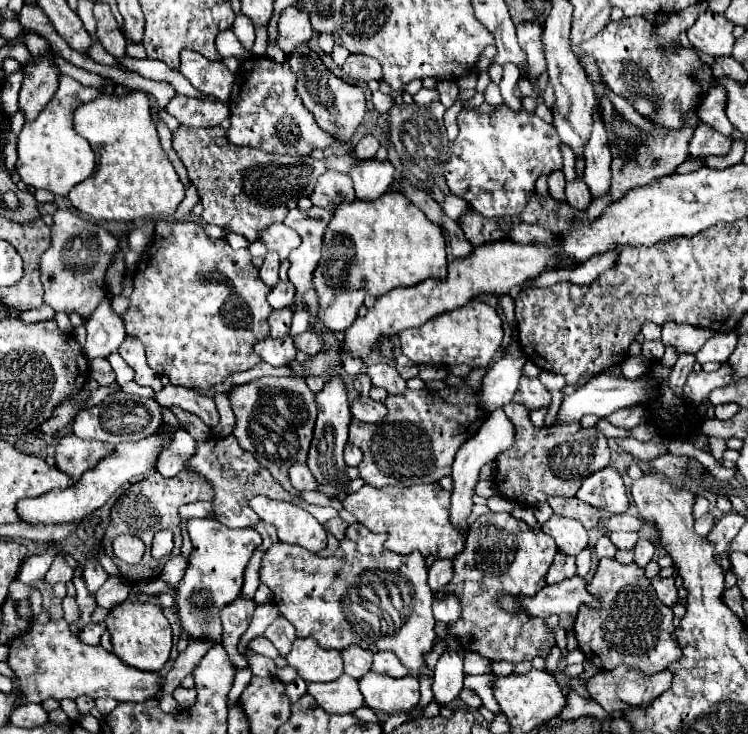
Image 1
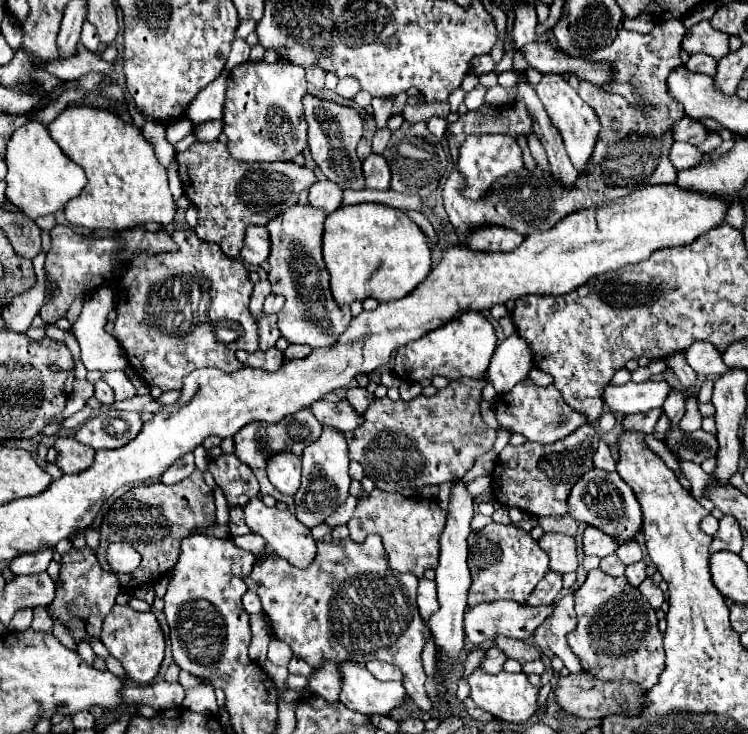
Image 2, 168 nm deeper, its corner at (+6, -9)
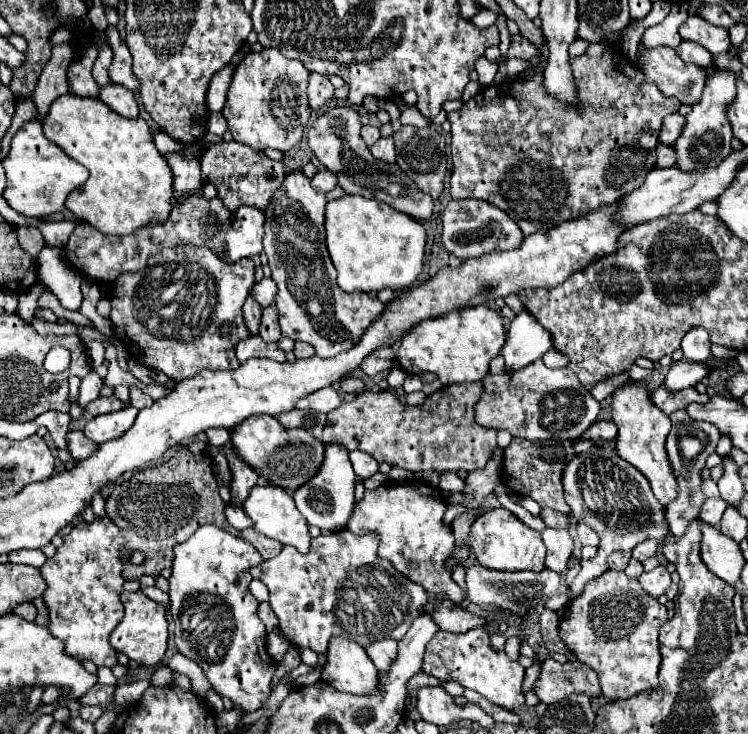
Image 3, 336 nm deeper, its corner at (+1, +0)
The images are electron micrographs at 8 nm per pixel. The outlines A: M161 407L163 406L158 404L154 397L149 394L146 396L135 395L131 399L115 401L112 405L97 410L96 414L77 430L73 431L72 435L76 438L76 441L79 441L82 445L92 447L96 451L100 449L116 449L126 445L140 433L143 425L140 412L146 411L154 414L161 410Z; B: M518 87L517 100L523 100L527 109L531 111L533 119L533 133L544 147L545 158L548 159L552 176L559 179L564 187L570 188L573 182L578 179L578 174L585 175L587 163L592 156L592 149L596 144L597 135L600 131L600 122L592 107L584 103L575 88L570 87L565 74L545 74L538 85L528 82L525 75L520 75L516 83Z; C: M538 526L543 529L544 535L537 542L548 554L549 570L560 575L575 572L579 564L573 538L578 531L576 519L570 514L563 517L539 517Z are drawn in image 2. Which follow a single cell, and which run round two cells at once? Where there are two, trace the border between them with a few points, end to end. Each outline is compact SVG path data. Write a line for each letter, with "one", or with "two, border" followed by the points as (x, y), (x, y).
A: two, border (108, 408), (135, 411), (139, 414)
B: two, border (532, 85), (531, 89), (539, 99), (551, 124), (559, 133), (567, 156), (578, 173)
C: two, border (544, 533), (561, 532), (572, 536)

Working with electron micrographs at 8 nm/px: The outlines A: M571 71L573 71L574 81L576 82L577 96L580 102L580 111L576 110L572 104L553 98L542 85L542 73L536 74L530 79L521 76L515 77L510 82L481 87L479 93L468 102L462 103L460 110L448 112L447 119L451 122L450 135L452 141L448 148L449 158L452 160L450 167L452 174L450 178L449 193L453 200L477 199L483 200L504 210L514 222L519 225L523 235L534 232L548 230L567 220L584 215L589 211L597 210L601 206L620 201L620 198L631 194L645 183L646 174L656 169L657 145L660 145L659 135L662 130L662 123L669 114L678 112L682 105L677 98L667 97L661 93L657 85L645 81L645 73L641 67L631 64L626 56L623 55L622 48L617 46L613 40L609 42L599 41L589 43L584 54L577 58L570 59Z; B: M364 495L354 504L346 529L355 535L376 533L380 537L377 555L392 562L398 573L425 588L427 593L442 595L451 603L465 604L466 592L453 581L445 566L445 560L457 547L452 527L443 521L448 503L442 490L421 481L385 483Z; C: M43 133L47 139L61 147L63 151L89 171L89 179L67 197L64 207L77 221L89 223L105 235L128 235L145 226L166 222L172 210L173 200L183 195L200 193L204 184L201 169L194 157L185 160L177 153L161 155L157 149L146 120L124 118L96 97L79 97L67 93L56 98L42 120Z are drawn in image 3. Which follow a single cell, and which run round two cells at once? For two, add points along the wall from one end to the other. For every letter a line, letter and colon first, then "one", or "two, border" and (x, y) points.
A: one
B: one
C: two, border (165, 156), (165, 160), (172, 173), (172, 185), (175, 196)

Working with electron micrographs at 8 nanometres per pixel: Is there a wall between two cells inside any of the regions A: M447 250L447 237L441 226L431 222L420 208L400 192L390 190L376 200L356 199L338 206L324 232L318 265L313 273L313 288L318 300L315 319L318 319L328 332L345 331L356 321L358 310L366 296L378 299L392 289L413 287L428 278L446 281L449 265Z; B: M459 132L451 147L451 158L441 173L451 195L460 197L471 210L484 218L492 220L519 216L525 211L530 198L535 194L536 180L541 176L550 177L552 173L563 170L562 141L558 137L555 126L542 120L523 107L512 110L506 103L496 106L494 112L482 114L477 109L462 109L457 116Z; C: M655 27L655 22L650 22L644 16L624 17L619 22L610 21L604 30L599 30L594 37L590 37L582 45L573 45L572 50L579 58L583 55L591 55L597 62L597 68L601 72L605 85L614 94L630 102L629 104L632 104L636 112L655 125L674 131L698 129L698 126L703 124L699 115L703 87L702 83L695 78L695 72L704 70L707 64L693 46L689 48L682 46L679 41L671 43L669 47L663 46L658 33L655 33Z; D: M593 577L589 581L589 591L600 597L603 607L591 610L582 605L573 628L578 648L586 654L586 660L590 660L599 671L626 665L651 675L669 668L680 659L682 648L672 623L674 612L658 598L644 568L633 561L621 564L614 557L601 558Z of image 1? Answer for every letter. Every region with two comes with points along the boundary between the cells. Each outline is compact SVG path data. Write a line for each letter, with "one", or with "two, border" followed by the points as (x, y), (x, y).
A: one
B: one
C: one
D: one

